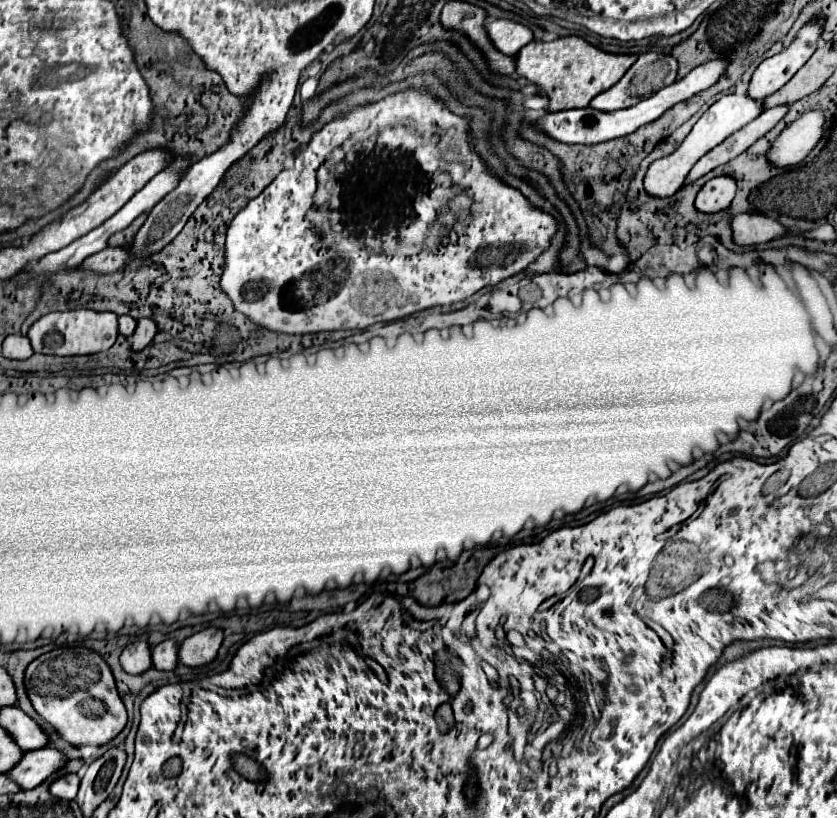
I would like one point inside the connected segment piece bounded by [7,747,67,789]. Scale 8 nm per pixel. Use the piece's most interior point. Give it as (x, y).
(35, 766)

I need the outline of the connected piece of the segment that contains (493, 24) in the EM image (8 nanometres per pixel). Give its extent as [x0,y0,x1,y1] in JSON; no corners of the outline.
[487,19,533,55]

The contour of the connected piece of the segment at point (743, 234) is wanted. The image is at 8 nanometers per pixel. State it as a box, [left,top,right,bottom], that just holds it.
[731,213,785,245]

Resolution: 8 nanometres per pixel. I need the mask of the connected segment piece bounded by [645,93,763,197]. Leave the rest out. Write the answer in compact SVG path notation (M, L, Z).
M725 93L719 101L715 101L701 115L701 119L693 125L691 133L687 135L687 139L681 143L681 147L675 153L671 153L659 161L653 161L649 165L649 171L645 175L645 191L655 197L671 197L683 185L685 177L689 175L689 171L697 163L697 159L701 159L701 155L709 153L713 147L723 143L725 137L729 137L735 131L739 131L741 127L745 127L749 121L753 121L761 113L763 113L763 99L753 99L753 97L749 97L749 93Z

